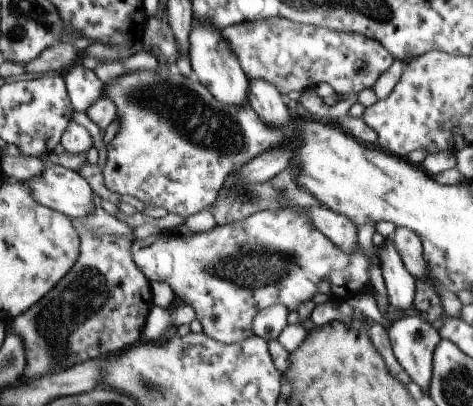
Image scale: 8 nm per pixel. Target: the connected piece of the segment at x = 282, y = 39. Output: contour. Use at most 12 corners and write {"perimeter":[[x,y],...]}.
{"perimeter":[[284,17],[224,29],[282,94],[372,89],[395,61],[363,34]]}

